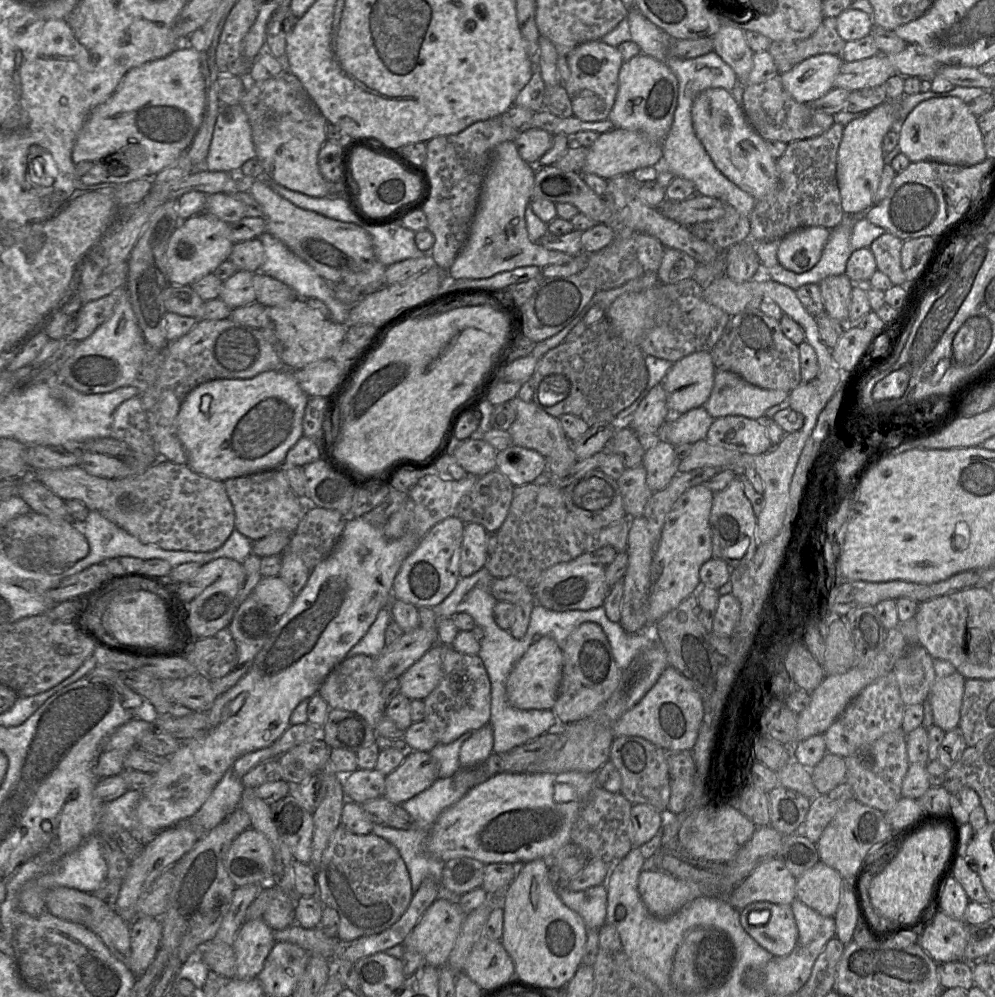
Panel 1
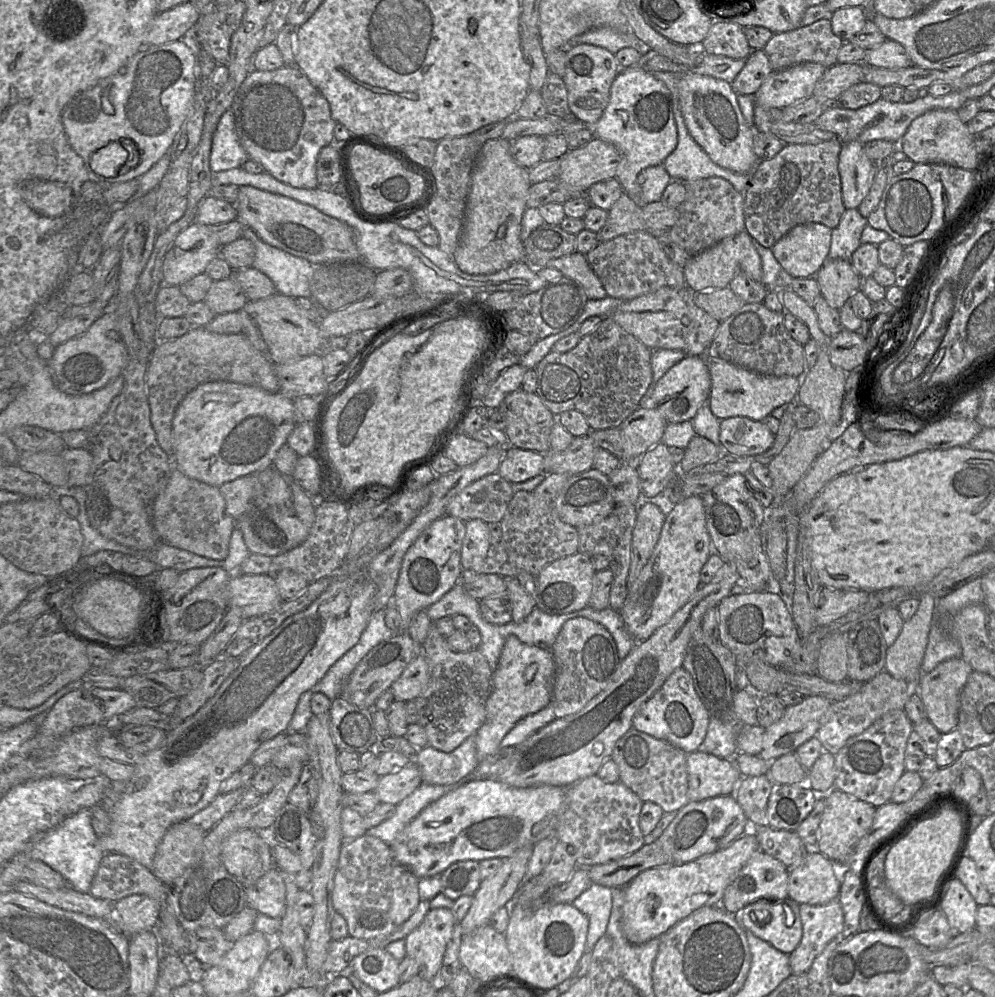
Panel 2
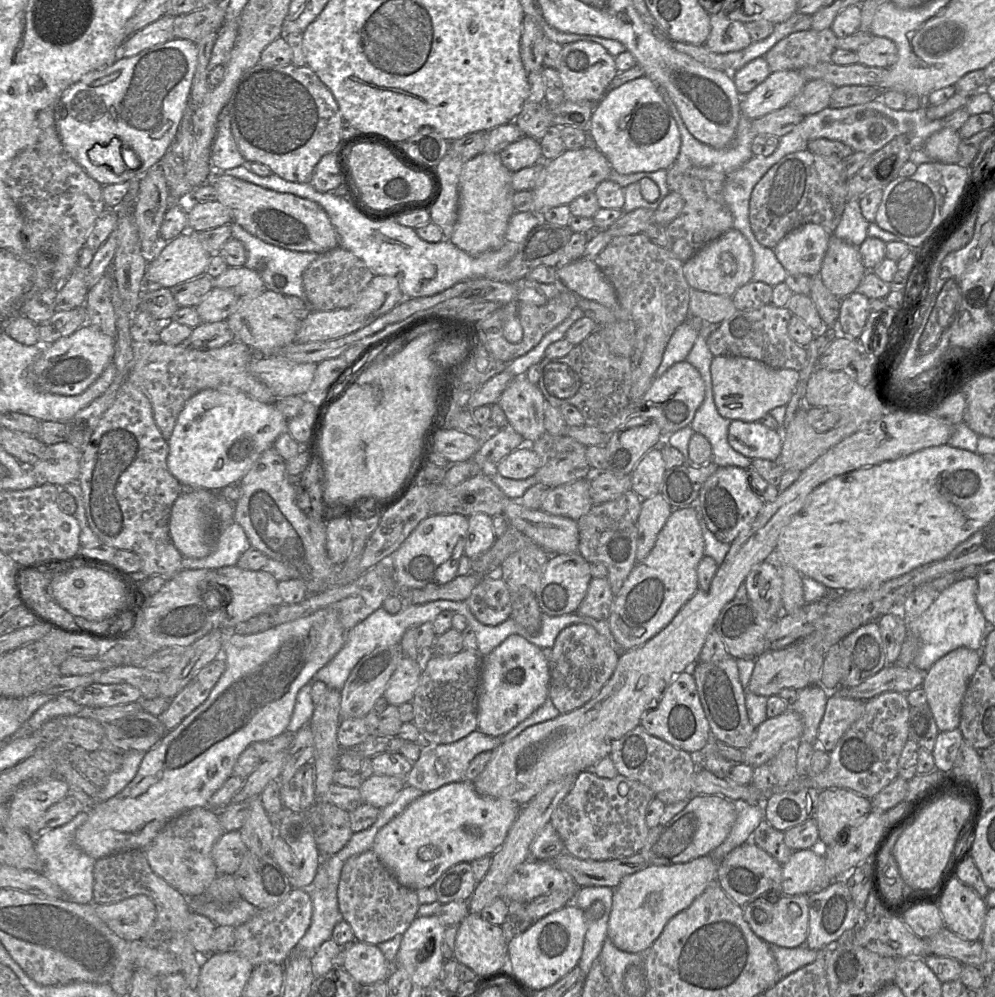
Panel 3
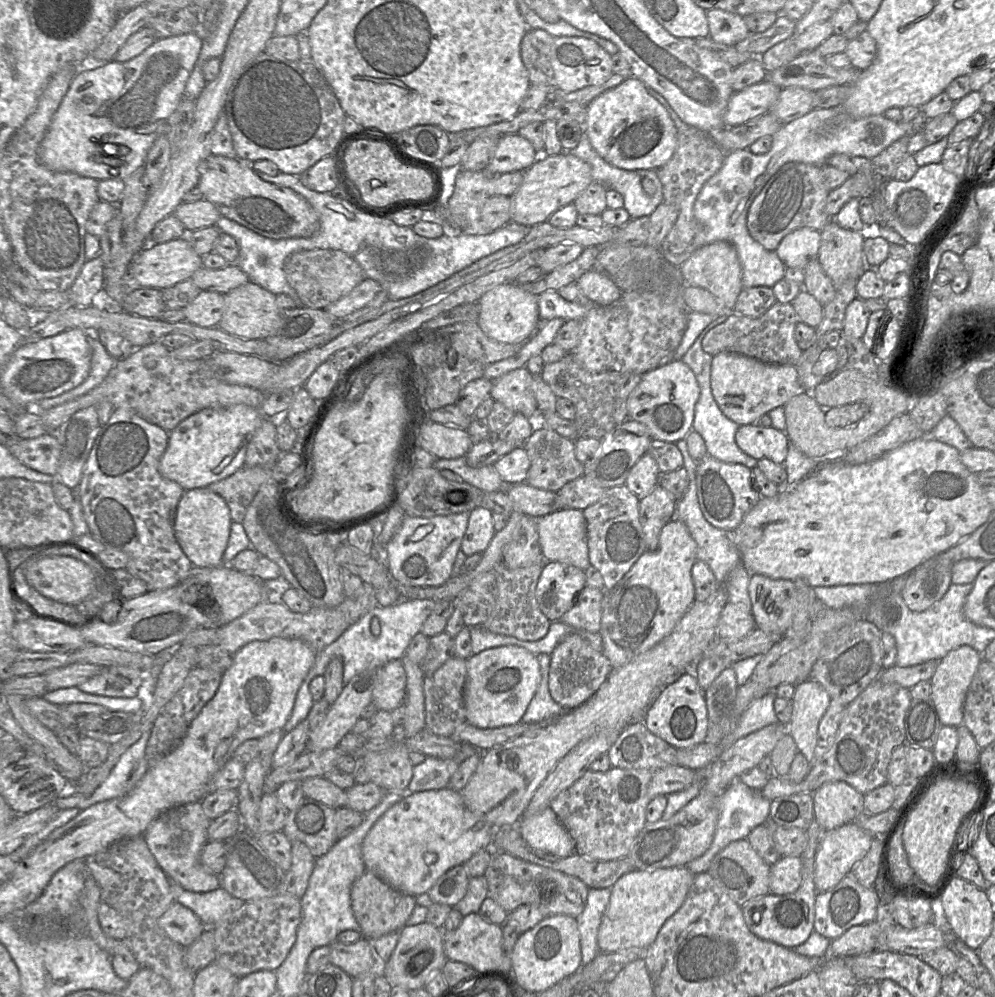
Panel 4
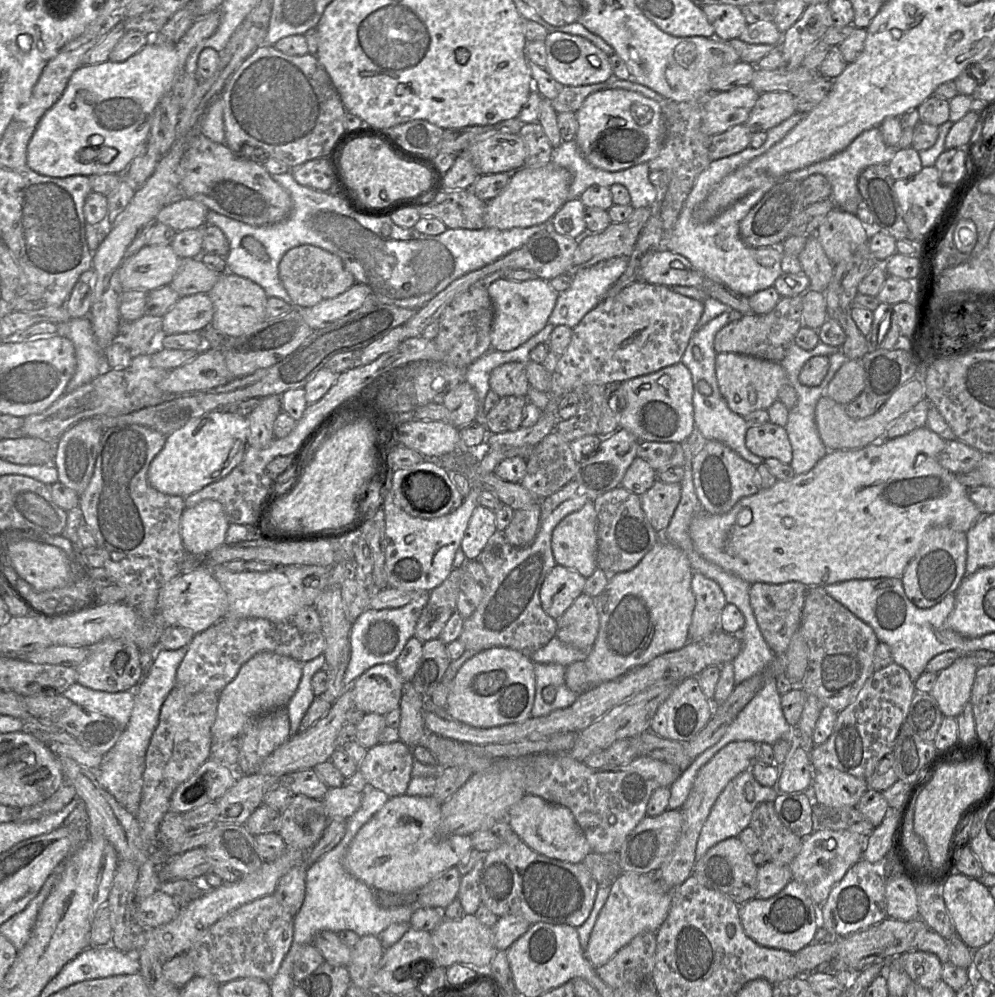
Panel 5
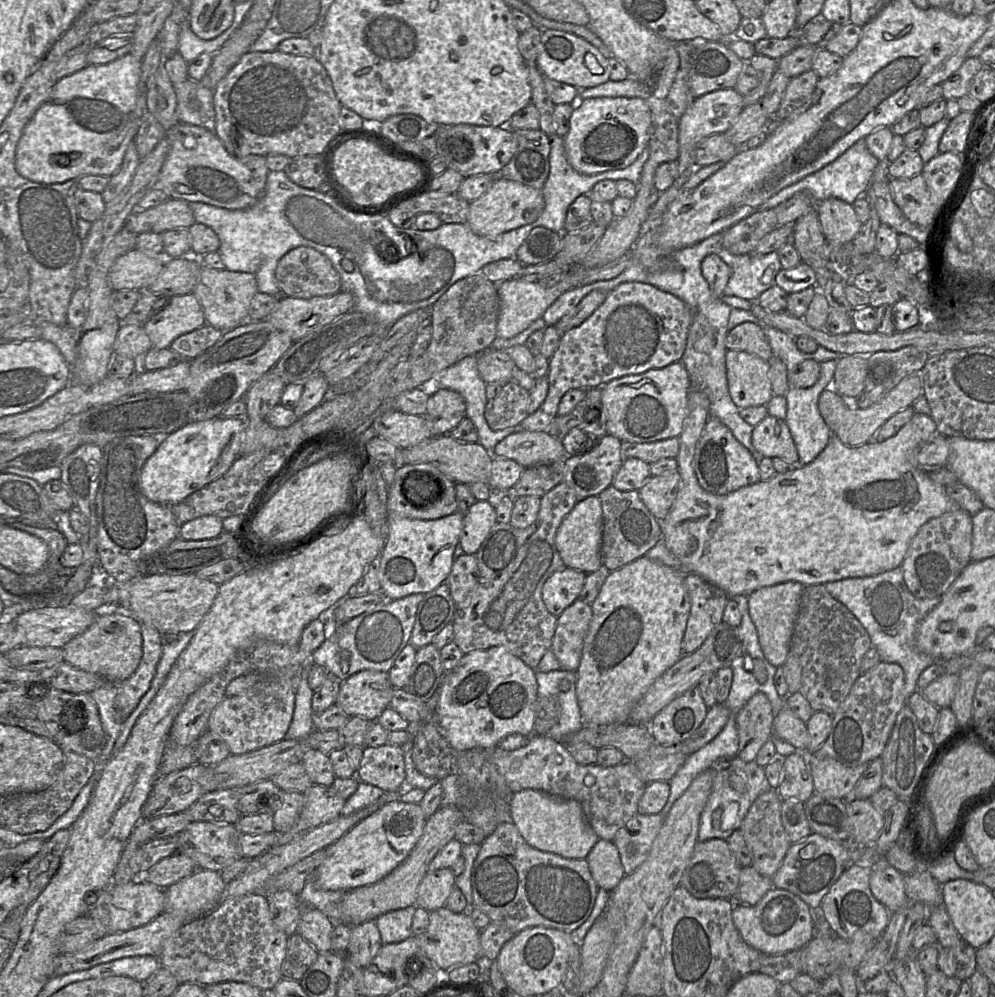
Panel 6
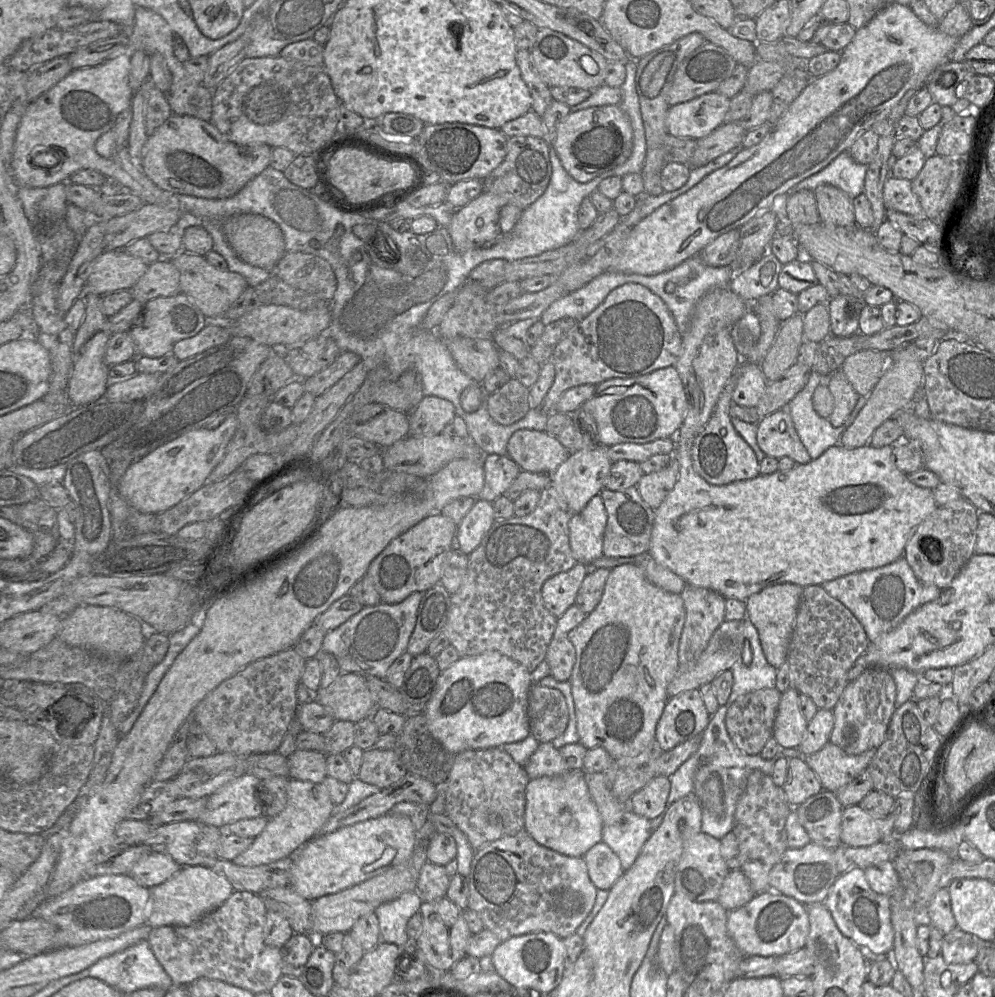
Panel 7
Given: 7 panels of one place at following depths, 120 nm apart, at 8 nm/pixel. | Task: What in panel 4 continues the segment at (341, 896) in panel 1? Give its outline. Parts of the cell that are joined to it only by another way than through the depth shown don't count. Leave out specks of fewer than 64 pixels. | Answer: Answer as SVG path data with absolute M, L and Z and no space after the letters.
M366 870L352 885L351 908L364 938L375 940L391 932L399 932L416 906L416 898L401 892L374 873Z

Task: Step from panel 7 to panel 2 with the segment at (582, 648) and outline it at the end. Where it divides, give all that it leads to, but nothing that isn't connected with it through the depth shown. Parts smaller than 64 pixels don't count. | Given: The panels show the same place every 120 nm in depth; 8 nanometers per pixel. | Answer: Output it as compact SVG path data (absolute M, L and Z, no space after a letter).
M701 496L667 506L667 515L651 557L641 570L619 614L637 642L651 637L681 609L701 585L700 571L711 554L718 554L707 531Z

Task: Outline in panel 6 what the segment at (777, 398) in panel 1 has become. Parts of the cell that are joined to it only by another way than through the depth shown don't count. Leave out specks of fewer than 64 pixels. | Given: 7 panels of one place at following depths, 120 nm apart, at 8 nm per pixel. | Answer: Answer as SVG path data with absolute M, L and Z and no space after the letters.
M727 350L725 355L729 394L739 408L767 405L773 396L769 361L744 351Z

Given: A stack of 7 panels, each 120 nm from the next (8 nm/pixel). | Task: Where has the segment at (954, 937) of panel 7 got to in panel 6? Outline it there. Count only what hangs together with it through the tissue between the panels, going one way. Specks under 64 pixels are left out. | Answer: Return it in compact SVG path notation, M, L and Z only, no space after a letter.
M962 939L955 947L941 948L938 969L948 977L967 981L976 970L976 951Z

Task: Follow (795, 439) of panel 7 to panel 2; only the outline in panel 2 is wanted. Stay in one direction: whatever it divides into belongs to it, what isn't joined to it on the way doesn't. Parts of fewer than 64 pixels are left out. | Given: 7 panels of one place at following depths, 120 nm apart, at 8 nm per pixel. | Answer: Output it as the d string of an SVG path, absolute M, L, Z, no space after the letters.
M730 417L721 420L719 439L728 454L754 456L767 451L773 445L775 435L762 421Z

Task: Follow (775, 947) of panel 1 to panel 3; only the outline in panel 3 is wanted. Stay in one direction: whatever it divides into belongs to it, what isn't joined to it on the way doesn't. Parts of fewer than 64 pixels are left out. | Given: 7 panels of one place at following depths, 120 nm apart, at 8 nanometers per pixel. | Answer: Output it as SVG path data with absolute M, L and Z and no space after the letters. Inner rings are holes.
M775 894L768 898L771 897L774 898L758 898L743 907L743 918L751 930L768 944L785 948L796 948L805 945L809 932L808 895L786 896L783 894ZM754 909L755 911L753 911ZM757 909L764 911L765 914L761 916Z

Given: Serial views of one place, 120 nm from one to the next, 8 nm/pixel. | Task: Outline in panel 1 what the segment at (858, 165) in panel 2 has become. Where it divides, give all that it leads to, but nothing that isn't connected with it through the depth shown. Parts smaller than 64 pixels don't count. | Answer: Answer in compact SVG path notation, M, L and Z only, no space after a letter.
M887 100L861 117L850 121L845 127L837 155L837 183L841 206L845 214L865 212L871 207L884 167L882 141L897 126L897 109Z

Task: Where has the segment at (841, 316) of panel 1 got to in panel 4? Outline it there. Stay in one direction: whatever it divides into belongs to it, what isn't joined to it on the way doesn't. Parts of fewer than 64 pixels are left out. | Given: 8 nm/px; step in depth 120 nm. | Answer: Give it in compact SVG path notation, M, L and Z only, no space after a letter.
M831 220L821 231L817 259L834 286L841 286L847 279L858 279L868 268L863 256L865 232L848 230Z

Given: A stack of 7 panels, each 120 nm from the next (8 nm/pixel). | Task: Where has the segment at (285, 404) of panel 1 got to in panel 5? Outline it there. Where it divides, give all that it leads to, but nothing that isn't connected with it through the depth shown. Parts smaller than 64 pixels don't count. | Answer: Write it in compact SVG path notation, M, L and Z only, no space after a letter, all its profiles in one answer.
M219 409L193 418L168 437L148 469L148 482L155 490L183 498L227 476L240 462L248 446L249 421Z

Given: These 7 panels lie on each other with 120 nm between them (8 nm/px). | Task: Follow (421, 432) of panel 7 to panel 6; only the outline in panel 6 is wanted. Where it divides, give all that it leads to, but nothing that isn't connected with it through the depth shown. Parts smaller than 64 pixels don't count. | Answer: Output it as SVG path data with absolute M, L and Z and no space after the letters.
M435 388L423 416L433 436L449 434L466 417L465 399L456 391Z

